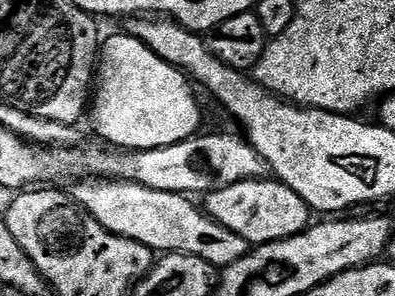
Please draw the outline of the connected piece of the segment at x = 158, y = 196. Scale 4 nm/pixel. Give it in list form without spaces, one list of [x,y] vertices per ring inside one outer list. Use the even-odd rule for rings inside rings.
[[[81,179],[71,189],[71,196],[81,208],[86,209],[107,231],[135,239],[154,254],[186,253],[203,259],[214,267],[224,267],[243,259],[251,246],[235,231],[227,231],[204,208],[192,205],[183,193],[155,191],[151,187],[136,185],[130,181],[112,179]]]

